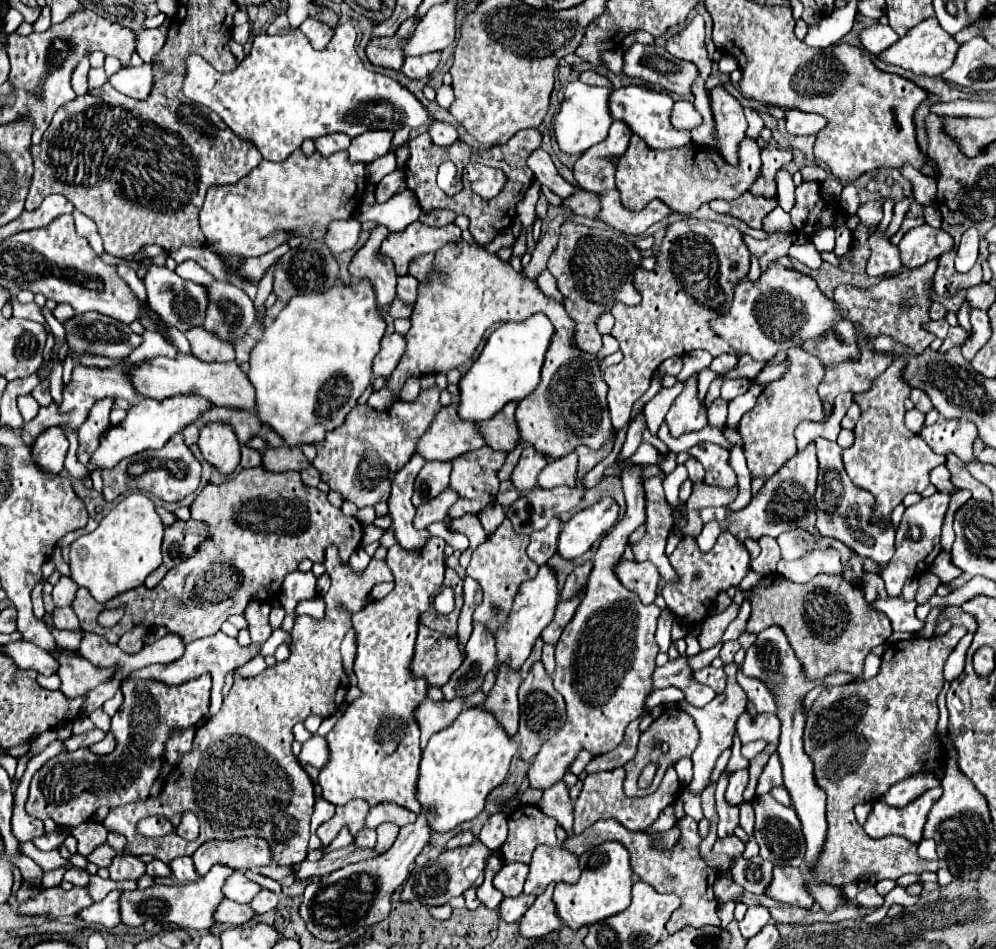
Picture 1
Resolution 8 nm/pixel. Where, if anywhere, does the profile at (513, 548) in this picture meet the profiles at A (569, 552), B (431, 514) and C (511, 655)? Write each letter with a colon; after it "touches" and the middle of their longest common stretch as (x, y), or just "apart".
A: apart
B: apart
C: touches (514, 599)

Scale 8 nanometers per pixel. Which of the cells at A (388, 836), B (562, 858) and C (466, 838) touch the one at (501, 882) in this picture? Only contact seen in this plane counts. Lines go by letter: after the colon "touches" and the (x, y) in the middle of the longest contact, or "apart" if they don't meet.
A: apart
B: touches (525, 878)
C: apart

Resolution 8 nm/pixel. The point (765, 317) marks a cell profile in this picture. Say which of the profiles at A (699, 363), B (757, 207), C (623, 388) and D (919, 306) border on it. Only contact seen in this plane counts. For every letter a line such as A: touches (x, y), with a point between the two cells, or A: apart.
A: apart
B: apart
C: touches (723, 314)
D: touches (841, 307)

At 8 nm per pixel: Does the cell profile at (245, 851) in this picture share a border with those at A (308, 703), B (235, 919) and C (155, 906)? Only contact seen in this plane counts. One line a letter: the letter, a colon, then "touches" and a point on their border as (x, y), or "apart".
A: touches (234, 839)
B: apart
C: touches (220, 864)

